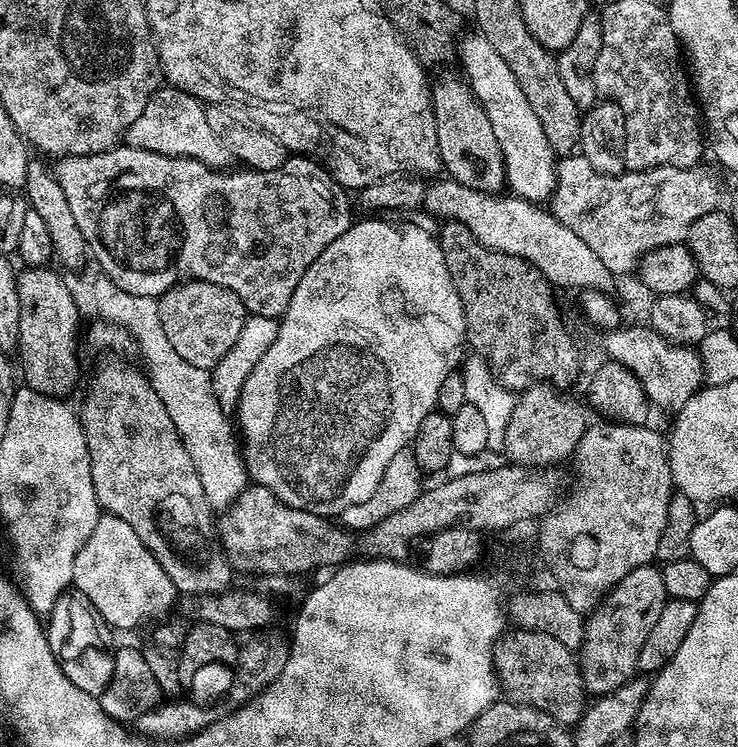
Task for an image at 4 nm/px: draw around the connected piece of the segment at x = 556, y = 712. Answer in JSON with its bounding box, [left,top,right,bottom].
[492,628,586,726]

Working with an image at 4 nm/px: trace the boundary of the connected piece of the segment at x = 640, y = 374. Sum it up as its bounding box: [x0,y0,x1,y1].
[603,326,705,414]

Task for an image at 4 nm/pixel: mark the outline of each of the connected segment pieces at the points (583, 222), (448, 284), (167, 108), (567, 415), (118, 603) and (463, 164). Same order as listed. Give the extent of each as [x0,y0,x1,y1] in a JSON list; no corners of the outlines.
[[550,154,721,274],[234,218,466,518],[126,86,234,170],[502,384,590,466],[72,514,178,630],[430,72,506,193]]

